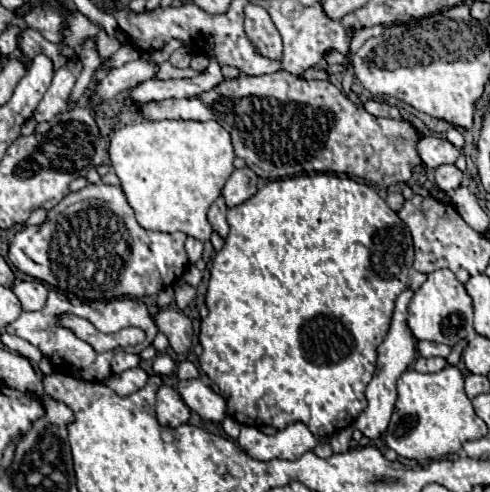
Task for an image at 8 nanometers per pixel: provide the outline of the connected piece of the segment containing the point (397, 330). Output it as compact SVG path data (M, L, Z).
M406 288L398 298L396 298L396 306L394 306L394 314L392 314L392 324L390 324L390 330L384 338L384 342L378 346L378 364L376 364L376 372L374 372L374 378L372 382L368 384L366 388L366 398L368 398L368 408L354 420L354 428L358 428L364 436L368 438L378 438L388 422L390 422L390 416L394 412L394 402L398 398L398 392L396 392L396 380L400 378L402 372L408 370L408 366L412 364L414 356L416 356L416 340L408 328L408 312L406 312L406 306L408 302L412 300L414 296L414 290L412 288Z

